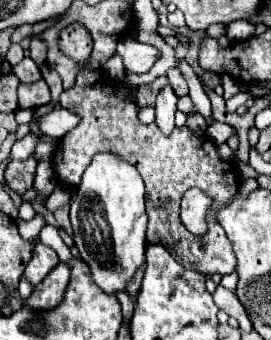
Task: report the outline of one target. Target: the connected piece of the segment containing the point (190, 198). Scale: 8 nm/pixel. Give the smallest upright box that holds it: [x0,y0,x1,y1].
[181,189,211,235]

